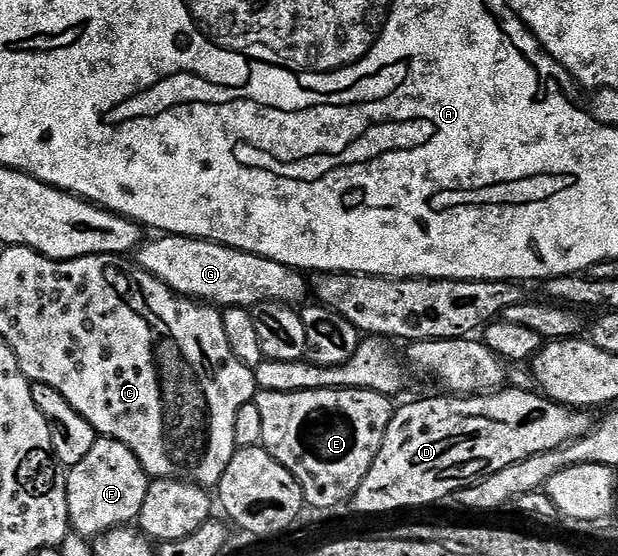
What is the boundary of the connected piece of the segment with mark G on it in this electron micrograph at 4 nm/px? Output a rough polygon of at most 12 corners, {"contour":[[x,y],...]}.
{"contour":[[157,235],[136,264],[179,297],[222,310],[307,297],[298,270]]}

